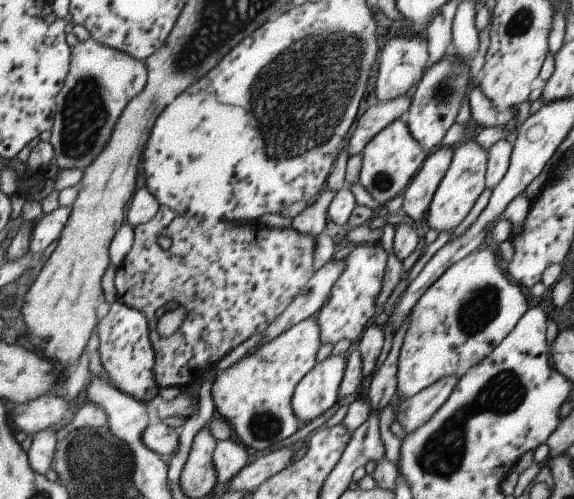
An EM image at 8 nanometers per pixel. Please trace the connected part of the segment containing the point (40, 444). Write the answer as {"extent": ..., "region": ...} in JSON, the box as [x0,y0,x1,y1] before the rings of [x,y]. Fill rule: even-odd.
{"extent":[28,429,56,474],"region":[[[52,429],[38,431],[30,436],[28,464],[36,474],[44,474],[51,468],[56,447],[56,436]]]}

